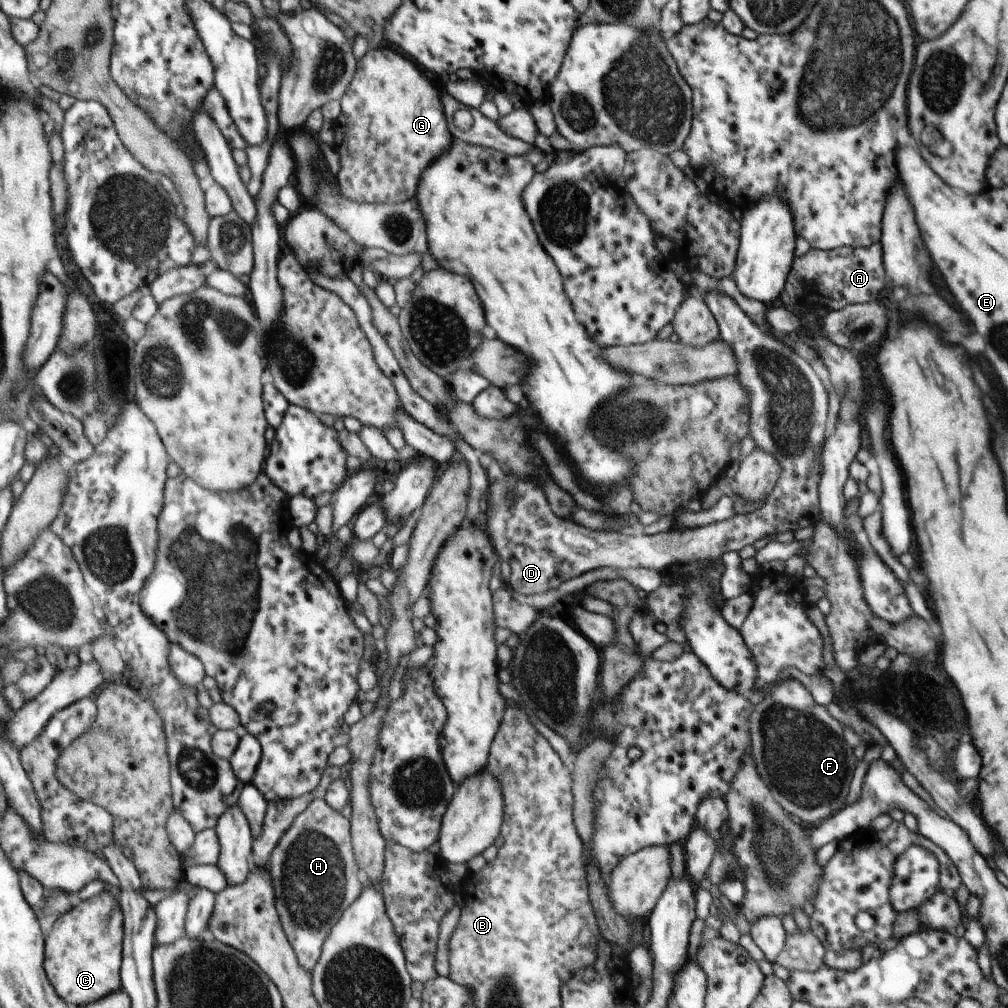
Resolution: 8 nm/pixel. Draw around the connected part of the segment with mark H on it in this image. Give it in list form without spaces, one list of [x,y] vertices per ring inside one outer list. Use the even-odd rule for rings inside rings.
[[[326,799],[313,800],[313,804],[295,818],[271,856],[267,871],[275,888],[275,904],[282,918],[282,929],[286,930],[291,947],[295,950],[299,963],[313,973],[322,959],[322,949],[327,936],[338,924],[343,912],[347,911],[361,895],[361,872],[355,857],[352,825],[341,812],[327,804]]]

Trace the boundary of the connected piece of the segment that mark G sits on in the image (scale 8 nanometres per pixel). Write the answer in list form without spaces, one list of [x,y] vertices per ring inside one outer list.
[[[383,43],[368,50],[359,61],[355,77],[343,99],[341,117],[333,124],[335,128],[333,148],[340,155],[338,182],[343,194],[356,202],[381,204],[409,201],[414,198],[422,176],[421,170],[445,150],[450,151],[449,132],[435,88],[421,74],[421,70],[393,52],[391,46]]]

